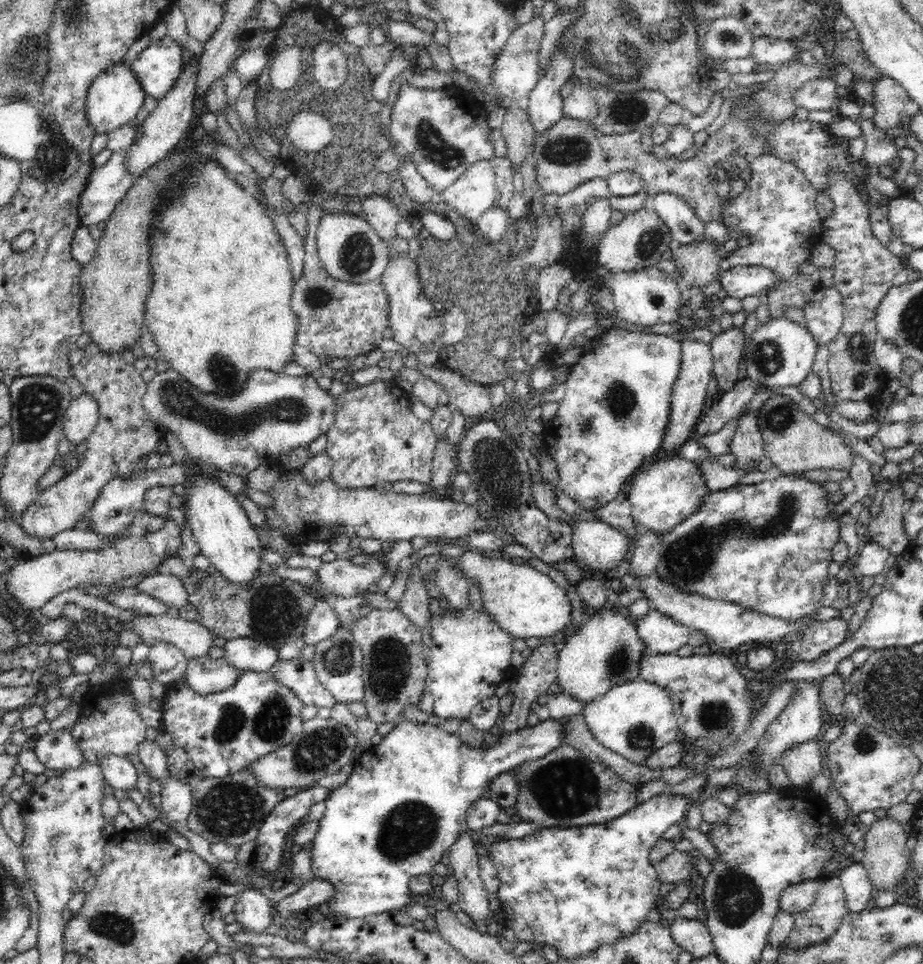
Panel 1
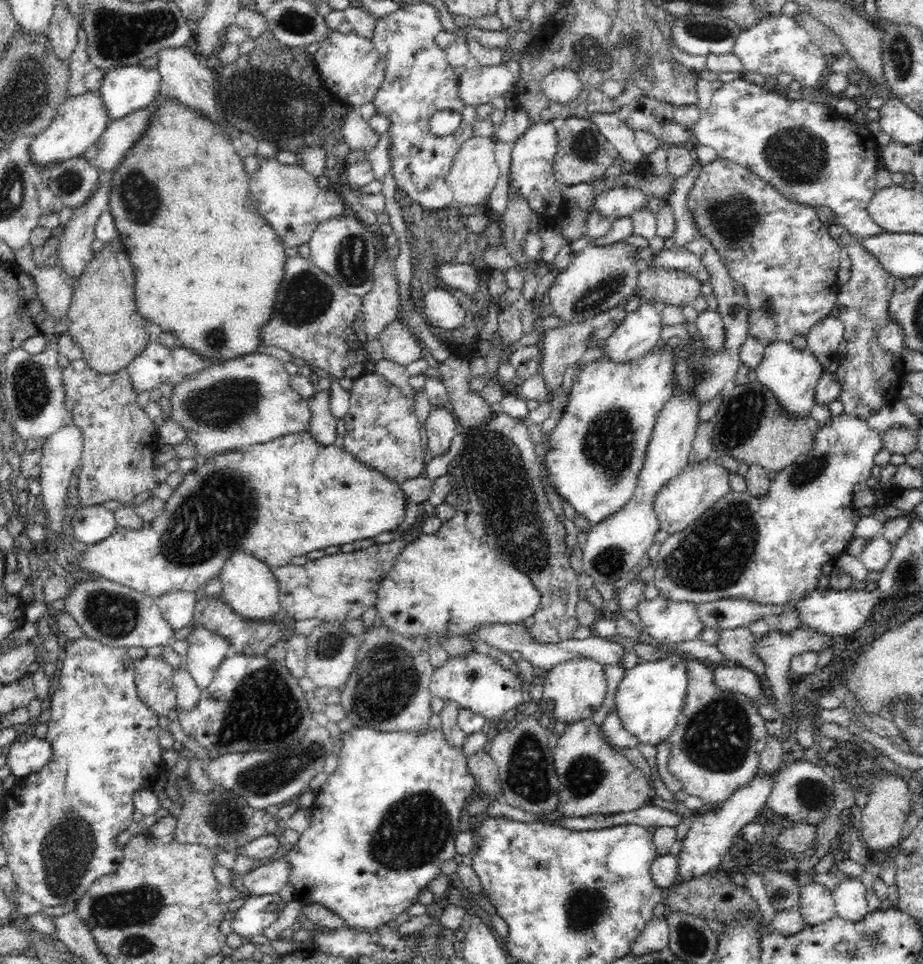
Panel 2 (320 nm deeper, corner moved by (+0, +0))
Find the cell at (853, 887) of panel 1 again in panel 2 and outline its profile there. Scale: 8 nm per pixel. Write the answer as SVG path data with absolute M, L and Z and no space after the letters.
M842 877L833 890L837 916L848 922L858 922L864 918L869 914L866 893L860 877Z

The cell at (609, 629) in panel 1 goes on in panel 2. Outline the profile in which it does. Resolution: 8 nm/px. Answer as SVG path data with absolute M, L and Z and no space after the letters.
M574 658L551 668L544 675L543 693L538 701L539 713L545 713L556 722L572 724L590 718L600 710L606 698L606 675L603 664L589 658Z

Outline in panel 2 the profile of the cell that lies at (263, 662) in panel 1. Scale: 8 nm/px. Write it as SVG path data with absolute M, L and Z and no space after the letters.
M196 623L192 628L186 638L188 650L182 657L182 662L196 681L198 688L204 690L212 682L218 666L232 649L223 636L210 632Z

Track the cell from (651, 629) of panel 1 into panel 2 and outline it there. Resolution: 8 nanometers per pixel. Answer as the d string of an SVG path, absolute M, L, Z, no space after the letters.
M654 595L652 600L642 599L636 608L648 632L647 640L663 647L694 640L703 630L693 602L676 602Z

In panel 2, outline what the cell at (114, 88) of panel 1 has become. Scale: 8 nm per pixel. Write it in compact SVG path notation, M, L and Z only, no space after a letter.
M88 90L82 96L69 97L59 106L50 126L38 135L33 135L32 142L29 144L31 162L35 166L38 164L48 166L54 162L64 162L81 156L102 136L103 130L106 130L106 125L110 121L100 93L94 94Z

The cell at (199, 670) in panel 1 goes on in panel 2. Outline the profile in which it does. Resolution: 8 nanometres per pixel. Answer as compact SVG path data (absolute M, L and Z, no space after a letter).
M146 655L135 661L135 685L138 698L152 709L156 716L168 716L174 710L176 704L176 689L172 680L174 669L164 661L163 657L152 657Z

